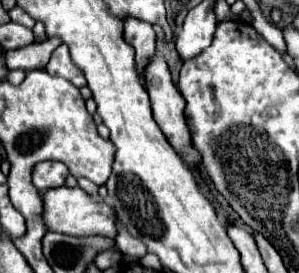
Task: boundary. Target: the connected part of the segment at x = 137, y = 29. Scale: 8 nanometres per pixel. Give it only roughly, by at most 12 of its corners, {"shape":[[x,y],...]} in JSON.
{"shape":[[134,16],[124,20],[124,38],[142,68],[156,52],[152,24]]}

